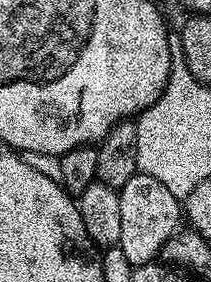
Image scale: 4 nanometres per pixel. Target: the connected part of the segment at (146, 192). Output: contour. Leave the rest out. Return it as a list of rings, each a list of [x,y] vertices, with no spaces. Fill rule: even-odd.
[[[136,172],[125,186],[118,189],[121,202],[121,238],[117,247],[125,258],[129,258],[131,265],[150,264],[162,253],[165,242],[180,231],[181,228],[181,200],[157,178],[149,178],[149,174]]]

